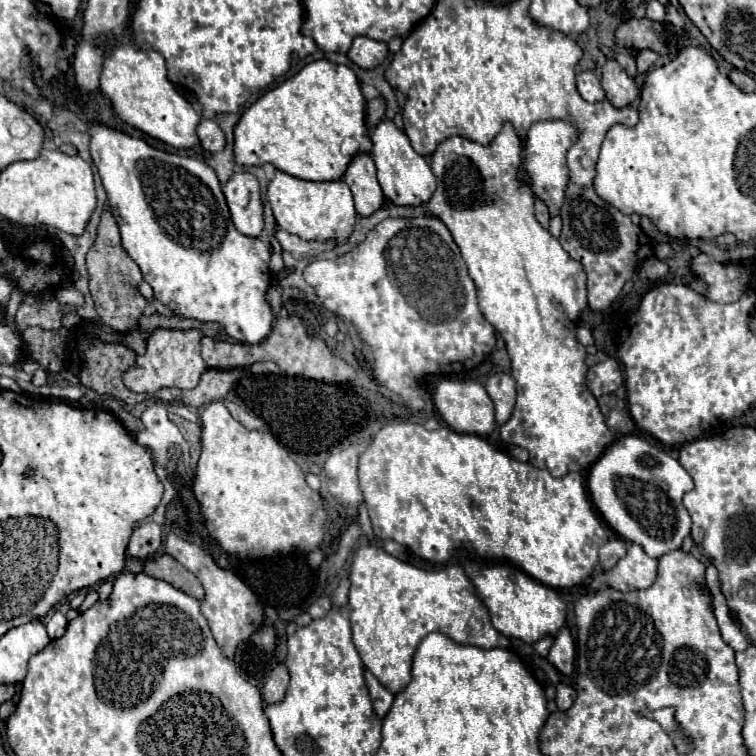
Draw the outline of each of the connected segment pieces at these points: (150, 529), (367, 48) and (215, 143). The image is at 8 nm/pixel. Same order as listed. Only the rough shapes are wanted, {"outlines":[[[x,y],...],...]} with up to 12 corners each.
{"outlines":[[[140,524],[128,554],[148,558],[162,546],[162,528]],[[356,36],[348,58],[366,70],[388,56],[386,44]],[[216,122],[198,124],[200,146],[206,152],[224,148],[224,134]]]}

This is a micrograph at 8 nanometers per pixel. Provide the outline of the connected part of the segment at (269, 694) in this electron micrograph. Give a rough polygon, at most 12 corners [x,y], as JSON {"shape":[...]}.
{"shape":[[286,664],[270,672],[262,696],[268,704],[280,702],[288,688]]}

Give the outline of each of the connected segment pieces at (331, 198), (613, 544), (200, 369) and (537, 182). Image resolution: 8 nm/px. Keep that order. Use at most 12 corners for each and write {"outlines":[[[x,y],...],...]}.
{"outlines":[[[276,170],[266,198],[302,240],[346,242],[356,220],[344,180]],[[612,538],[600,548],[600,566],[612,570],[626,554],[626,542]],[[154,330],[122,376],[132,392],[194,388],[198,330]],[[540,120],[522,140],[520,170],[558,216],[570,180],[566,152],[580,130]]]}

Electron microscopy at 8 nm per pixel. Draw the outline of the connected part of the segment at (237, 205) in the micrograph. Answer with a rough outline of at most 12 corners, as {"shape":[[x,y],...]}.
{"shape":[[232,174],[222,190],[238,232],[258,236],[264,204],[256,176]]}

